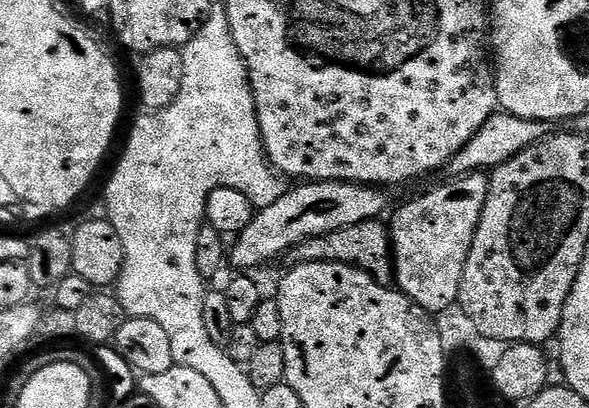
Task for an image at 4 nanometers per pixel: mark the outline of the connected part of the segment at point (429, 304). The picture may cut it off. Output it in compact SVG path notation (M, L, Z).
M473 172L471 174L465 175L463 178L452 178L449 184L444 184L441 188L436 188L433 192L428 192L425 196L420 196L417 200L412 200L400 213L397 214L396 220L400 224L396 224L393 228L390 228L390 252L394 257L396 256L396 280L398 283L399 291L403 292L404 295L411 298L413 302L419 308L423 308L425 312L429 314L441 314L447 311L448 308L455 305L459 298L459 286L463 282L463 272L468 266L468 258L473 254L475 245L475 230L478 228L478 222L480 215L482 214L484 199L487 196L487 188L484 186L485 180L489 177L486 176L483 180L480 178L484 175L484 172Z

